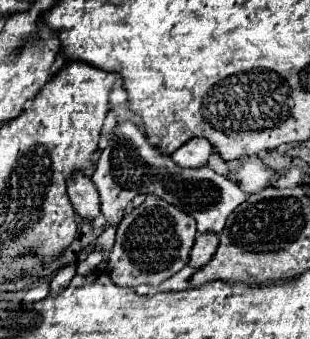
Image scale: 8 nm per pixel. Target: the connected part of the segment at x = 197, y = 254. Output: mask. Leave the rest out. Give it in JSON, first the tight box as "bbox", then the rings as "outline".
{"bbox":[188,233,218,269],"outline":[[[214,233],[198,235],[196,243],[194,243],[192,251],[190,251],[188,265],[192,269],[200,269],[202,265],[206,265],[212,259],[212,255],[216,253],[216,247],[218,247],[218,235],[214,235]]]}

